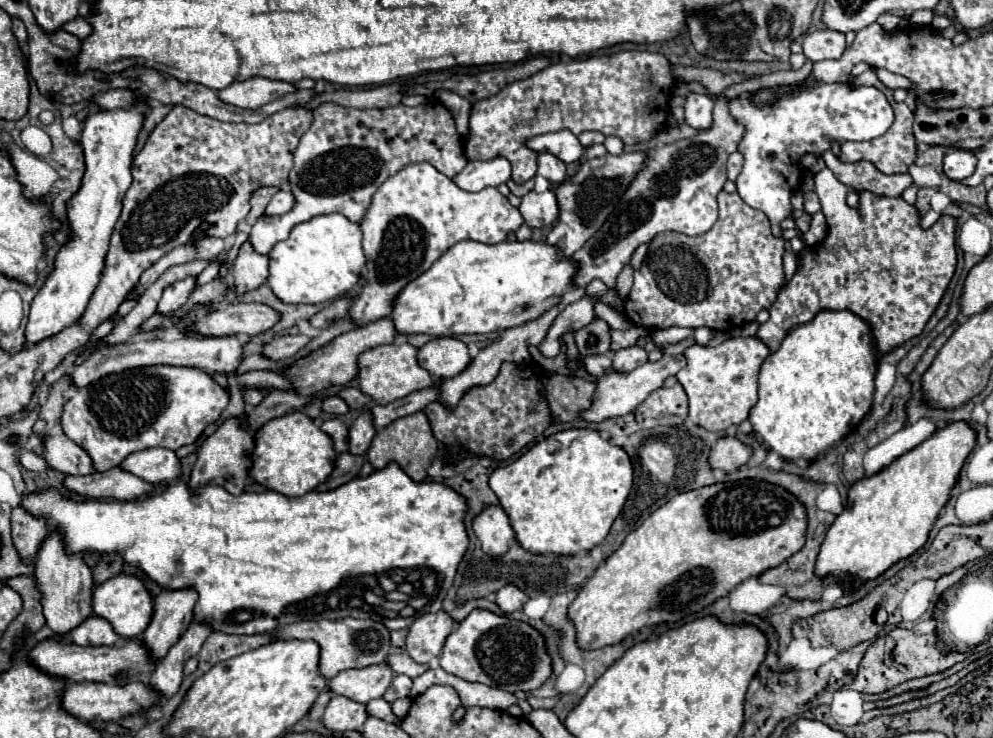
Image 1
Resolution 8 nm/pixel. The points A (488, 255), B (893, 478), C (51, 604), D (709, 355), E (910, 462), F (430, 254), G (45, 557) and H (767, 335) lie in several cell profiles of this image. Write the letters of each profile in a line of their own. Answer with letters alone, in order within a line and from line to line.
A
B E
C G
D
F
H

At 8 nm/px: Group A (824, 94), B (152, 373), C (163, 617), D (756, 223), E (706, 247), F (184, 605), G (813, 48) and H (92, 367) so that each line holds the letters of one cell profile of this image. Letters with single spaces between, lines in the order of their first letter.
A
B
C F
D E
G
H

